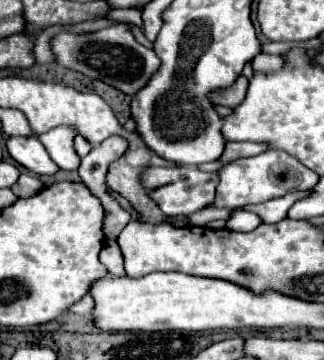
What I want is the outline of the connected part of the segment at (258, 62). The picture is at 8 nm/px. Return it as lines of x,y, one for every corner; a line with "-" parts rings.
262,52
252,60
252,70
254,72
278,72
278,70
282,70
282,64
284,64
282,56

